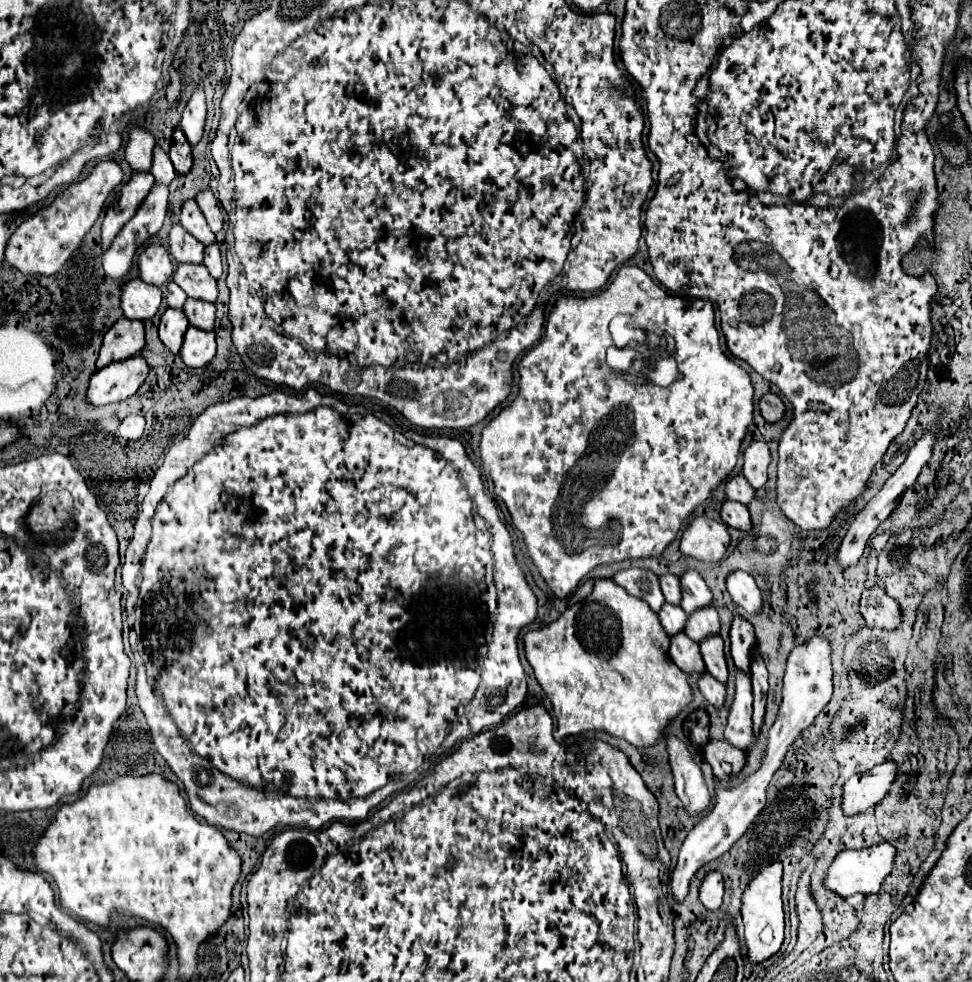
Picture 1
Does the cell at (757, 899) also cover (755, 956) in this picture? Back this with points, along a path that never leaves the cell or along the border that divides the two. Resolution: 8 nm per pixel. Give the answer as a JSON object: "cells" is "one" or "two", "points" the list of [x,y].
{"cells":"one","points":[[753,928]]}

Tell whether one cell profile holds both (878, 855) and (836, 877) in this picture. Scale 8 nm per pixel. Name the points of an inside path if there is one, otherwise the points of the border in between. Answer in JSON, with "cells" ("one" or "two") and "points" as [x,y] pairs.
{"cells":"one","points":[[850,869]]}

